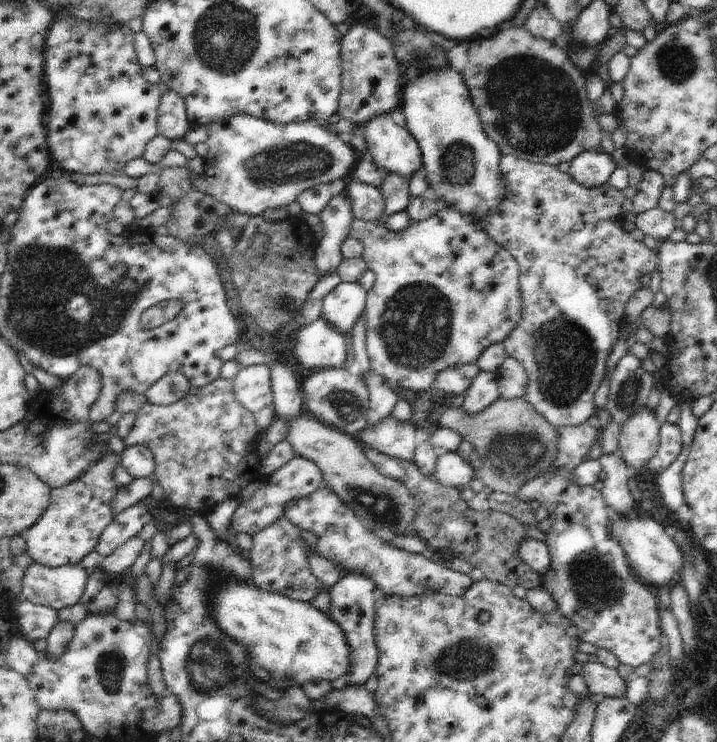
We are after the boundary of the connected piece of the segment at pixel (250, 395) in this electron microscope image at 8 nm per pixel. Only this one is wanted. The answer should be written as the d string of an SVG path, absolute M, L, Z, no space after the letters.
M265 364L243 368L233 378L231 394L241 406L245 406L255 416L257 430L263 434L265 428L275 418L273 392L271 392L271 368Z

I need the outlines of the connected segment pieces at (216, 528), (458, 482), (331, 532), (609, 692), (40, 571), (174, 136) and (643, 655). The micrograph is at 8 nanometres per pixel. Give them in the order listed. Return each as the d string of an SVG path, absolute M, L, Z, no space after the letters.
M225 498L225 502L221 502L221 504L217 504L213 510L209 510L209 514L207 514L207 522L209 522L211 530L215 532L215 536L217 536L221 542L225 542L225 544L231 546L233 550L237 550L237 554L241 554L241 558L247 558L249 554L243 552L243 550L237 546L235 536L229 534L231 516L233 516L233 514L237 512L237 508L239 508L237 502L239 502L237 498Z
M439 452L433 474L429 478L443 484L445 488L467 488L475 478L475 472L469 462L463 462L459 458L457 452Z
M325 484L315 490L313 494L291 500L291 504L285 506L283 516L297 524L301 530L309 530L319 536L315 544L317 556L323 556L327 560L333 560L337 566L341 566L341 576L345 574L363 574L371 578L375 586L375 600L385 598L411 598L411 596L431 596L431 594L445 594L445 596L463 596L473 580L471 576L453 572L437 562L431 562L425 556L409 554L405 550L399 550L379 538L375 538L363 522L353 514L353 510L343 504L337 494L333 494Z
M599 662L583 664L579 676L585 680L591 696L603 694L605 698L615 698L615 694L625 694L625 680L617 676L617 670L607 668Z
M33 562L27 568L27 576L23 580L23 594L21 594L19 602L35 602L39 606L49 606L49 608L55 608L55 610L73 608L85 596L85 590L89 586L89 578L91 578L91 570L85 570L81 564L51 568L51 566Z
M167 90L165 96L161 96L157 128L159 128L159 134L169 138L171 142L181 140L191 130L191 122L187 118L183 98L177 92Z
M597 414L579 426L557 428L557 460L553 460L553 466L559 466L559 470L529 480L515 498L527 504L531 500L541 502L541 508L549 510L553 518L549 536L545 538L551 564L549 572L543 576L543 586L557 602L557 610L581 630L579 640L597 646L597 650L609 650L619 664L637 668L639 664L649 664L651 656L663 646L657 594L631 574L627 554L611 534L613 512L603 506L605 500L601 492L593 490L593 486L581 488L569 482L569 474L581 464L597 438L597 430Z

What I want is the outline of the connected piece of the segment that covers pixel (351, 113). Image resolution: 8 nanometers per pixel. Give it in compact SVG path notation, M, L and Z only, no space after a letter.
M355 24L341 38L341 98L337 114L341 120L351 120L361 128L377 116L391 114L403 100L403 76L399 76L399 66L391 40L383 38L377 30Z

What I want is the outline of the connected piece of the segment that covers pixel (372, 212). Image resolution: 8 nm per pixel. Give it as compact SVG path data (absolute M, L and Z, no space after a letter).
M353 178L353 182L349 182L345 186L347 196L351 198L353 204L353 216L357 220L363 222L377 222L385 210L385 200L381 196L381 192L373 186L361 184L359 180Z

